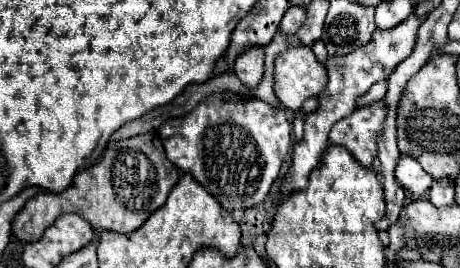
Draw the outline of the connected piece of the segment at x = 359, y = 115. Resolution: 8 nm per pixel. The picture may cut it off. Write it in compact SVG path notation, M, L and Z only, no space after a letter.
M381 100L357 108L353 114L345 116L331 128L329 142L347 148L361 166L371 168L371 162L377 156L377 134L381 130L385 114L387 108Z

